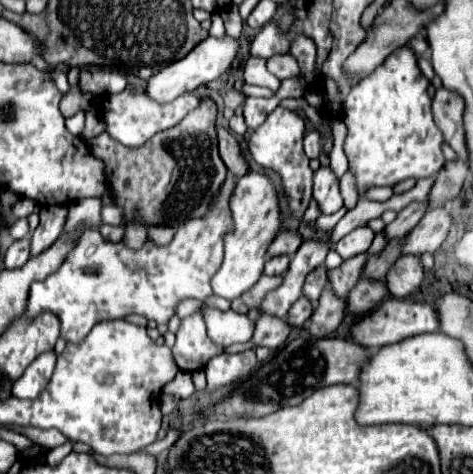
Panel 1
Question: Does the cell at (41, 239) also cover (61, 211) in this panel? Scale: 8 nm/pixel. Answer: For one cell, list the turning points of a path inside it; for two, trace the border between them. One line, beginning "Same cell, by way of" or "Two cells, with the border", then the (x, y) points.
Same cell, by way of (53, 228)

